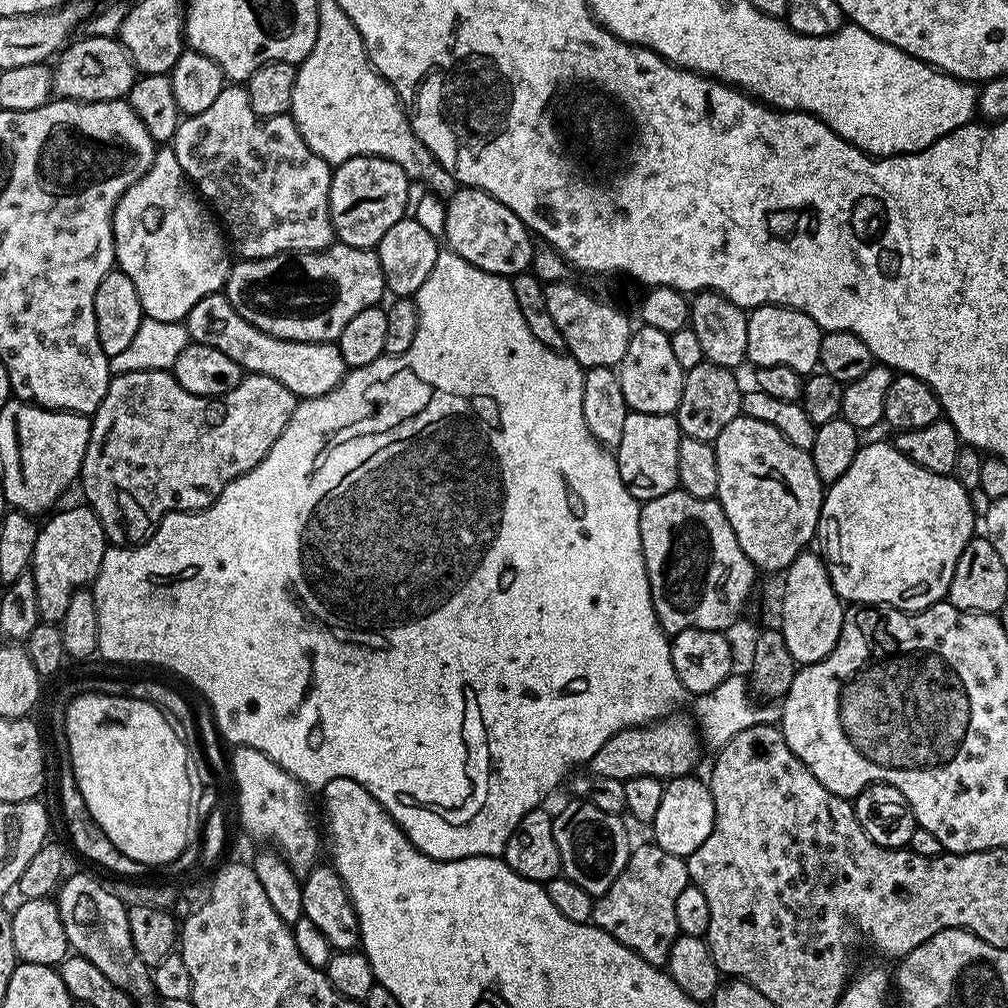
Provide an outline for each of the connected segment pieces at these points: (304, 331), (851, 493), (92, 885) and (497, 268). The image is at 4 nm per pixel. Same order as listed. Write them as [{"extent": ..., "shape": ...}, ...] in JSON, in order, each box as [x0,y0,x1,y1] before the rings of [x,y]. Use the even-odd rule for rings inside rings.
[{"extent":[222,242,386,344],"shape":[[[334,242],[323,252],[285,252],[282,256],[233,263],[222,291],[230,306],[234,306],[246,322],[258,326],[258,330],[266,330],[266,334],[283,340],[326,344],[339,341],[342,330],[346,330],[346,322],[350,322],[354,314],[377,307],[380,299],[386,296],[386,285],[375,251]]]},{"extent":[816,440,978,612],"shape":[[[876,440],[873,442],[873,444],[865,443],[862,447],[860,447],[854,454],[854,462],[850,462],[850,470],[846,470],[846,474],[842,474],[842,478],[838,478],[836,481],[834,481],[834,483],[827,485],[826,491],[824,493],[824,501],[820,507],[820,521],[816,527],[816,536],[818,537],[818,544],[820,540],[821,548],[819,548],[819,551],[822,553],[822,559],[824,563],[828,565],[830,582],[834,586],[834,590],[838,593],[838,595],[840,595],[840,599],[852,606],[883,606],[886,608],[896,608],[899,612],[920,612],[923,608],[928,608],[932,604],[941,603],[941,601],[947,597],[948,587],[950,586],[950,578],[954,578],[954,566],[958,566],[958,558],[962,558],[962,550],[966,550],[966,546],[974,538],[975,532],[972,531],[974,531],[975,528],[977,531],[978,528],[978,512],[975,512],[975,510],[972,509],[972,500],[968,496],[971,496],[969,489],[964,488],[961,484],[959,484],[959,482],[956,481],[955,476],[943,476],[942,474],[931,472],[922,466],[918,466],[913,462],[913,460],[906,458],[906,454],[899,452],[898,449],[896,449],[895,443],[888,442],[888,444],[883,444],[882,441]]]},{"extent":[58,876,152,998],"shape":[[[72,876],[61,883],[58,889],[58,903],[62,926],[66,930],[69,949],[75,955],[85,956],[114,986],[133,998],[152,996],[152,973],[149,965],[138,958],[134,942],[130,938],[128,908],[108,888],[103,888],[92,876]]]},{"extent":[443,187,534,277],"shape":[[[457,187],[447,197],[448,208],[443,209],[443,239],[448,239],[447,247],[456,252],[466,262],[478,266],[487,272],[499,276],[514,277],[520,272],[527,272],[532,267],[534,255],[533,233],[521,222],[518,214],[510,210],[498,198],[494,198],[483,188]]]}]

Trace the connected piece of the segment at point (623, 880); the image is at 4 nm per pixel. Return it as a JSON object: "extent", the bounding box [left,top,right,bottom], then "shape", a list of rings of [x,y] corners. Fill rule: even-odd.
{"extent":[591,842,688,965],"shape":[[[654,842],[637,848],[635,845],[628,853],[622,874],[618,874],[610,890],[593,903],[591,923],[622,942],[622,946],[637,952],[646,962],[667,965],[670,946],[674,946],[680,932],[674,918],[674,905],[688,883],[688,865],[681,857],[662,850]]]}

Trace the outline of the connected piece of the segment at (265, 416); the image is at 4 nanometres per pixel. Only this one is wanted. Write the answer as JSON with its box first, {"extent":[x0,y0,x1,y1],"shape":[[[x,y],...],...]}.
{"extent":[78,370,298,545],"shape":[[[168,370],[113,375],[106,398],[90,417],[90,442],[78,477],[79,487],[84,487],[88,499],[85,501],[98,514],[109,545],[143,544],[155,534],[167,512],[200,512],[208,508],[230,482],[254,470],[270,454],[270,446],[286,430],[297,403],[298,398],[289,388],[266,374],[241,375],[238,386],[224,396],[190,394],[190,390],[182,390]]]}

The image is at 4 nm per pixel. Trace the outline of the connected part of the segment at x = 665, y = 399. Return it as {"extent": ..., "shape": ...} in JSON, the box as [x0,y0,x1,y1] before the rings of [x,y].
{"extent":[618,327,686,414],"shape":[[[637,327],[630,338],[630,346],[626,346],[626,354],[618,365],[618,371],[622,382],[622,398],[626,398],[631,411],[642,414],[675,413],[682,398],[686,369],[678,366],[670,347],[670,336],[662,330]]]}

